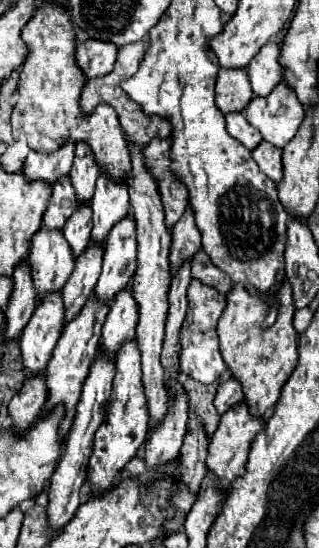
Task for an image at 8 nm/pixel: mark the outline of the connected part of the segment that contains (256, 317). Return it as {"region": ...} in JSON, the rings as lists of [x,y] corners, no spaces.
{"region":[[[283,283],[283,287],[277,293],[279,301],[279,315],[275,325],[263,329],[261,323],[267,317],[267,303],[263,301],[261,295],[249,295],[247,289],[241,285],[235,285],[227,293],[227,305],[223,315],[219,317],[217,323],[217,333],[219,333],[219,349],[223,355],[223,361],[227,369],[231,371],[231,379],[221,383],[215,395],[215,409],[219,415],[223,415],[227,409],[243,401],[251,411],[253,417],[263,417],[279,399],[281,387],[289,379],[291,371],[295,369],[297,363],[297,331],[293,329],[293,297],[291,297],[291,287],[289,283]]]}

